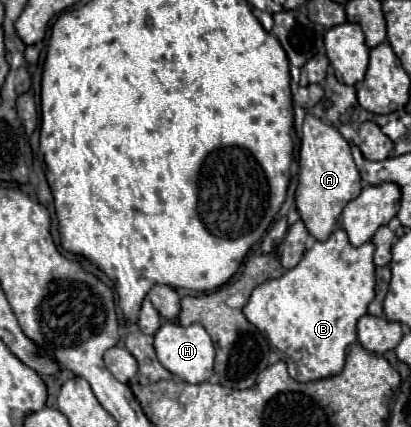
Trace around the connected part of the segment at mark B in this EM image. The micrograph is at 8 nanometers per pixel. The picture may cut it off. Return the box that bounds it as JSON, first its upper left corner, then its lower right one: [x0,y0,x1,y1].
[243,228,375,382]

